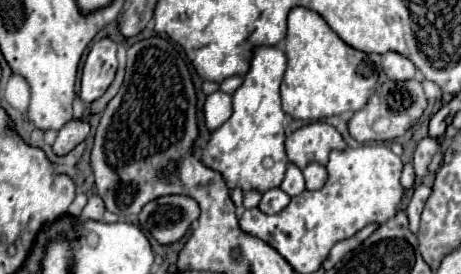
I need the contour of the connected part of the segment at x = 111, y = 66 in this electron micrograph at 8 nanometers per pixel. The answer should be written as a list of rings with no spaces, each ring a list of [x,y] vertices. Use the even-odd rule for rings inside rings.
[[[102,38],[92,44],[88,58],[84,62],[82,70],[82,82],[80,82],[80,98],[84,102],[92,102],[100,98],[106,88],[112,84],[116,74],[116,42],[110,38]]]

